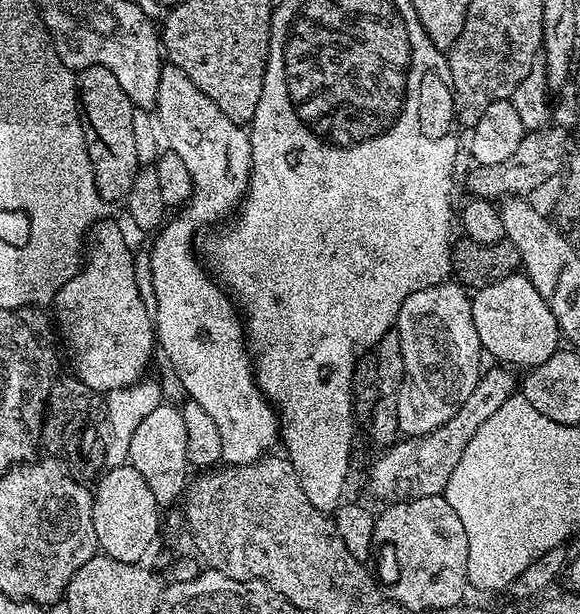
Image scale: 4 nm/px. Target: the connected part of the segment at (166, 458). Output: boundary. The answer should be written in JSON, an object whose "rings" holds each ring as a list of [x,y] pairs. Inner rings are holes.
{"rings":[[[164,402],[152,410],[152,413],[136,426],[136,431],[132,434],[127,461],[143,475],[159,507],[166,508],[177,498],[179,501],[186,488],[186,478],[178,474],[178,470],[185,469],[186,466],[184,420],[181,409]]]}

